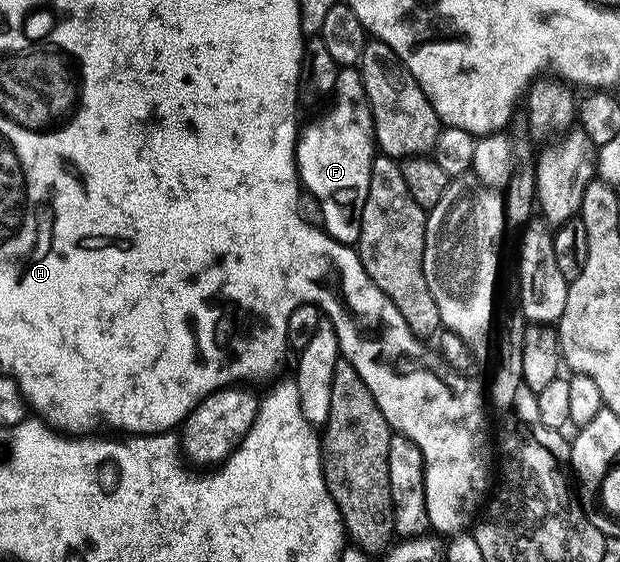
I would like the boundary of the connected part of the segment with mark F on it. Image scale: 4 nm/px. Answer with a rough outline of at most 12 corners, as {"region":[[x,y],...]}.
{"region":[[341,68],[328,114],[299,131],[301,187],[323,229],[360,241],[377,156],[359,69]]}

